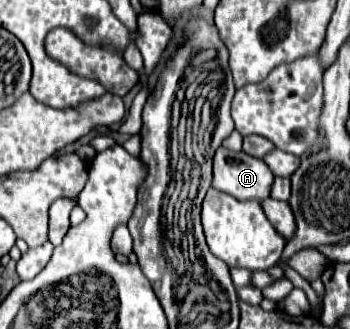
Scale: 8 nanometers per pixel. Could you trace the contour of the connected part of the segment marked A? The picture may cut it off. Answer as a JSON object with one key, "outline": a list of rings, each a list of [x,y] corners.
{"outline":[[[217,148],[213,158],[213,188],[237,200],[267,200],[273,186],[271,168],[245,152]]]}

